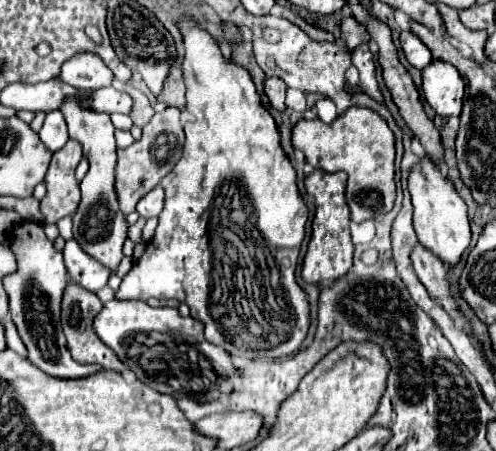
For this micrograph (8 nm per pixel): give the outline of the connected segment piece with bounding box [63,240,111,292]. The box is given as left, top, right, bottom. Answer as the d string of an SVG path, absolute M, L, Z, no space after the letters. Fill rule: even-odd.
M69 240L65 244L63 256L65 256L65 266L69 272L69 278L75 284L79 284L81 288L85 288L89 292L97 292L107 284L111 270L101 266L89 254L85 254L81 250L81 246L77 244L77 240Z

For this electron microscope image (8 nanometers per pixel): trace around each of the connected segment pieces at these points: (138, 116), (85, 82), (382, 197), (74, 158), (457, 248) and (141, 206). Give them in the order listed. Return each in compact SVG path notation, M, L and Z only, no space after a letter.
M113 80L113 88L115 88L115 90L121 90L121 92L127 92L127 94L133 98L133 106L131 106L129 118L133 120L135 126L143 128L143 126L151 120L151 116L155 114L151 102L147 100L147 96L141 94L137 88L133 88L133 86L129 86L129 84L123 84L123 82L119 82L119 80Z
M75 54L61 68L61 80L79 90L97 90L111 86L113 72L95 54Z
M349 108L345 114L335 118L335 122L325 124L319 118L315 120L299 120L293 130L291 130L291 144L295 150L301 150L305 154L305 160L323 172L335 172L335 170L345 170L347 172L347 204L351 208L351 220L353 222L363 222L369 218L383 218L395 202L395 136L389 130L387 122L373 110L369 108Z
M69 140L63 150L53 154L49 172L45 176L47 194L39 200L39 212L46 224L55 224L59 219L73 216L81 202L79 182L75 178L75 168L81 160L81 144Z
M423 156L417 164L411 166L407 188L413 202L413 226L419 242L429 246L429 250L437 254L445 264L455 266L471 242L471 230L467 220L467 206L455 192L453 182L449 182L435 160Z
M157 186L153 192L145 194L137 204L137 212L141 218L159 216L161 210L163 210L163 188L161 186Z

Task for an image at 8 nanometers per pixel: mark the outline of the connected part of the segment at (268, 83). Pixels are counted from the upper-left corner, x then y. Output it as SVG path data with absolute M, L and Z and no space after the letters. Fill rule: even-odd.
M267 78L265 80L265 94L267 94L271 106L279 112L285 110L285 90L287 90L287 86L279 78Z

